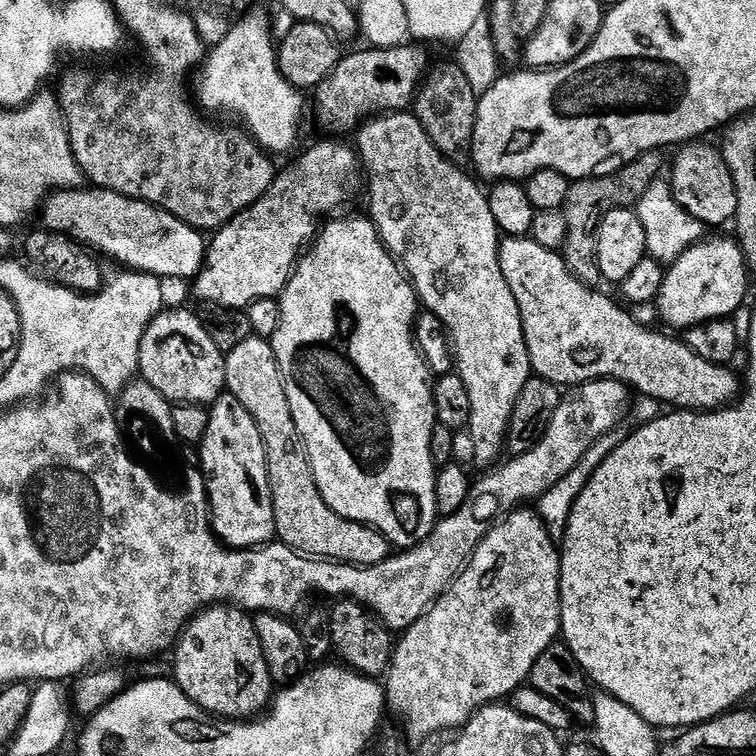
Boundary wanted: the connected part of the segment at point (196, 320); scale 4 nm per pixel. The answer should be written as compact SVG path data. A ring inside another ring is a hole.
M184 308L165 310L147 321L140 347L139 375L167 400L180 404L211 405L222 395L226 385L226 356L206 334L199 315Z

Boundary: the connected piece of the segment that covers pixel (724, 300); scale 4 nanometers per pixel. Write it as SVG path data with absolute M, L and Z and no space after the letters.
M735 239L706 243L699 242L685 250L665 271L654 304L660 307L660 316L669 324L669 329L687 330L707 320L731 317L731 312L738 311L744 300L750 269L739 243Z

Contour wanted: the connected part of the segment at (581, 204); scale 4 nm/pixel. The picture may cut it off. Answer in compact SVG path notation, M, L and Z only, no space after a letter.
M663 151L644 152L641 156L629 159L625 168L612 172L609 176L593 175L591 178L577 180L568 189L568 197L563 206L566 218L566 238L562 255L569 270L586 285L596 286L601 283L598 254L596 253L596 225L605 212L615 208L632 208L637 205L650 184L657 180L664 168Z

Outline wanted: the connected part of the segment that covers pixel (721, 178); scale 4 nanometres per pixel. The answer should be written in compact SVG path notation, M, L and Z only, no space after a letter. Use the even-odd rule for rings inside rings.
M692 142L679 149L680 157L672 168L670 183L677 202L705 226L735 221L738 210L738 190L730 166L726 166L723 151L704 142Z

